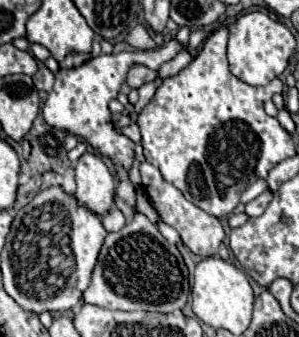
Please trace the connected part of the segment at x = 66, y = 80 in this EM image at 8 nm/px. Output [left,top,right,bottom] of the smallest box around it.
[43,38,181,172]

